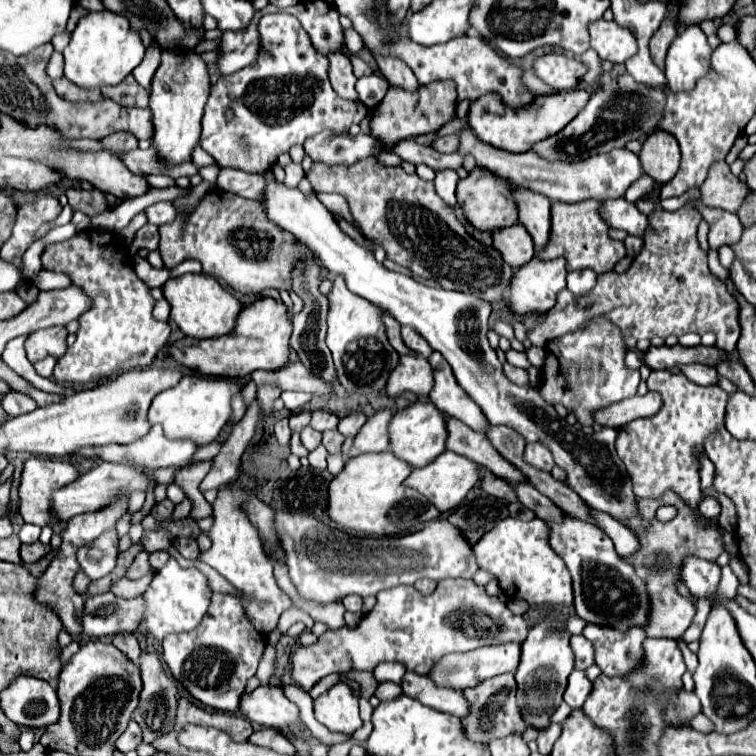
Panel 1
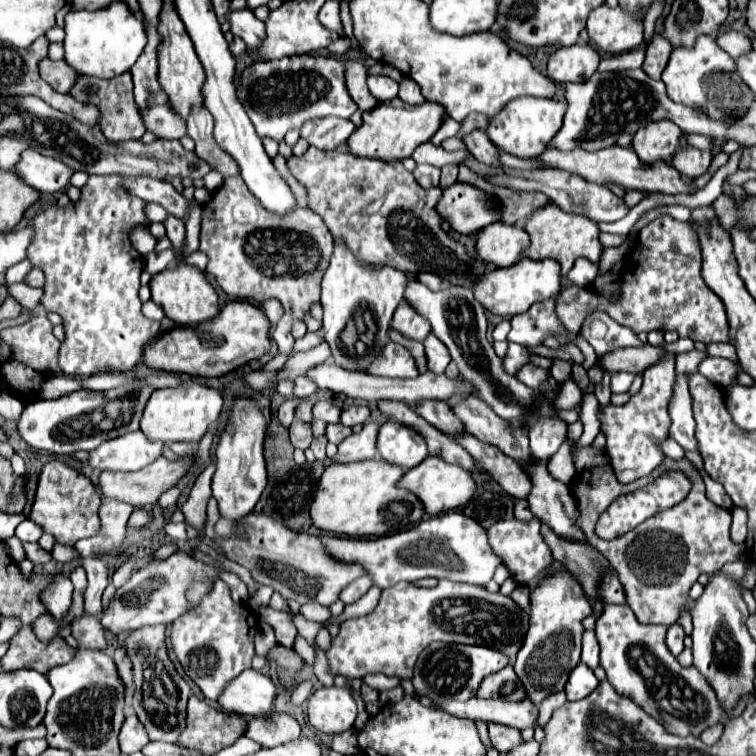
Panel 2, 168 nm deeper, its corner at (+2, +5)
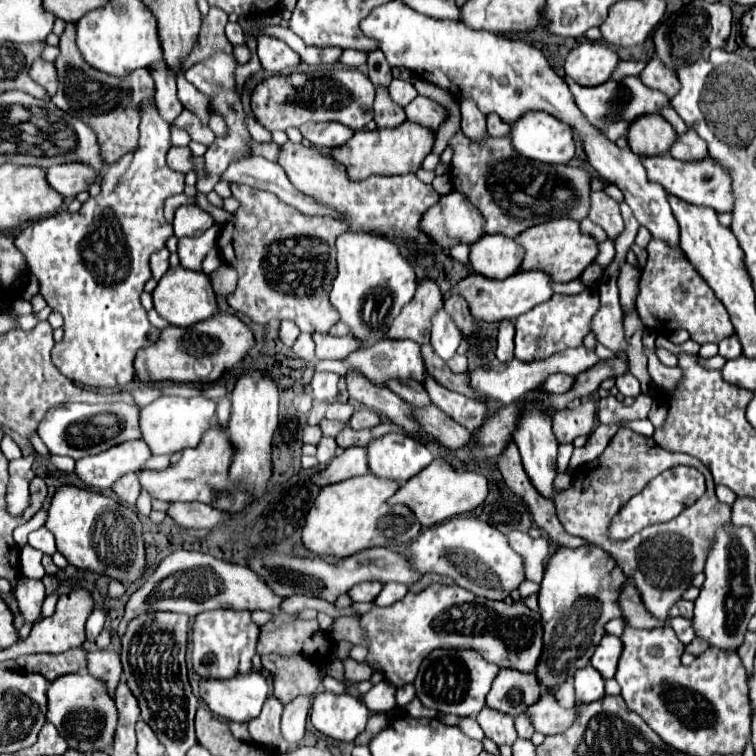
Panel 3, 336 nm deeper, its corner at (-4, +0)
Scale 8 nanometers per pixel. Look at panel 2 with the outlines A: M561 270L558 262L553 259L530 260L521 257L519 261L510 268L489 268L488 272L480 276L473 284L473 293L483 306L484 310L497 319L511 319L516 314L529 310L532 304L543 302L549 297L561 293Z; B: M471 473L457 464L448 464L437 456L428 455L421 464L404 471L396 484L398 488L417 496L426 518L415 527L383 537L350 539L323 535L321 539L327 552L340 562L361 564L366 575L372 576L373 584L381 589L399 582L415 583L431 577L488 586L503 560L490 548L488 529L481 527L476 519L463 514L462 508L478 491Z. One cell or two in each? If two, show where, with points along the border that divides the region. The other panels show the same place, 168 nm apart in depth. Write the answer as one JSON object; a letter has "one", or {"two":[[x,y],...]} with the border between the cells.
{"A":"one","B":{"two":[[461,510],[450,510],[427,517]]}}

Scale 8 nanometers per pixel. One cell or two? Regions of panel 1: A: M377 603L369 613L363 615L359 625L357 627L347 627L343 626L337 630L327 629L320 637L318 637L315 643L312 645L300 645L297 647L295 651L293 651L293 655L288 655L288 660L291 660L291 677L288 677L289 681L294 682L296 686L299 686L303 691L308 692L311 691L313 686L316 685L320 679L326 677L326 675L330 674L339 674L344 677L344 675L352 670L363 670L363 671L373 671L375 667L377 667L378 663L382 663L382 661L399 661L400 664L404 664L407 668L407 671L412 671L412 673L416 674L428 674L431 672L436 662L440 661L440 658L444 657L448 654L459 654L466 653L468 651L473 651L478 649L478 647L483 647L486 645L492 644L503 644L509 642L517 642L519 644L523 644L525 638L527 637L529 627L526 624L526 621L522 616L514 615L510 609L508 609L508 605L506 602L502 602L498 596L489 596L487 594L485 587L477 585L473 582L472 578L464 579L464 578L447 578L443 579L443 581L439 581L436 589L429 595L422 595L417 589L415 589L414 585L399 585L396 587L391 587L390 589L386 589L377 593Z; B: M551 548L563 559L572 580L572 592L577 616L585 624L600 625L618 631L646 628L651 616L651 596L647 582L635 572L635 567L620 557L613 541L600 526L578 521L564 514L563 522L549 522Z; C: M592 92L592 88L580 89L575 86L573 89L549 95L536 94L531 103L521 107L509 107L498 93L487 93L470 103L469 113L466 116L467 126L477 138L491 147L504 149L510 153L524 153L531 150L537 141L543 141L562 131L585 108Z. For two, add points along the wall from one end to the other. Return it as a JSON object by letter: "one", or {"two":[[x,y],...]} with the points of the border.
{"A":"one","B":"one","C":"one"}

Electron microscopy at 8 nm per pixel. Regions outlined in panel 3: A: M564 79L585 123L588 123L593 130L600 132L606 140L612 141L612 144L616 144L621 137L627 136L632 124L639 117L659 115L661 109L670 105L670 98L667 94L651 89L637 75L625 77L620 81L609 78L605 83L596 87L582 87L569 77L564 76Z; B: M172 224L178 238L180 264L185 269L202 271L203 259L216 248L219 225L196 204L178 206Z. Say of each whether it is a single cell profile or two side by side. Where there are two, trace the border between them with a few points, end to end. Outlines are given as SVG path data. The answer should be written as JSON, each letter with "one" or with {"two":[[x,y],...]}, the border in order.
{"A":"one","B":{"two":[[213,224],[197,235],[181,236],[178,238]]}}

